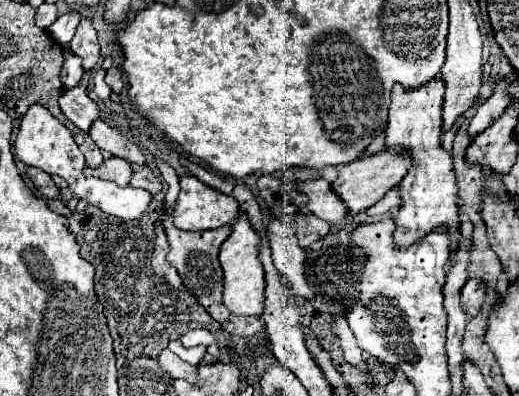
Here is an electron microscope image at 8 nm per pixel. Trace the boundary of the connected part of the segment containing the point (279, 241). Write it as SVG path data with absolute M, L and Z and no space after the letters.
M272 220L270 224L270 248L276 268L292 284L292 292L304 300L310 300L312 288L304 278L304 250L298 246L296 232L289 224Z

